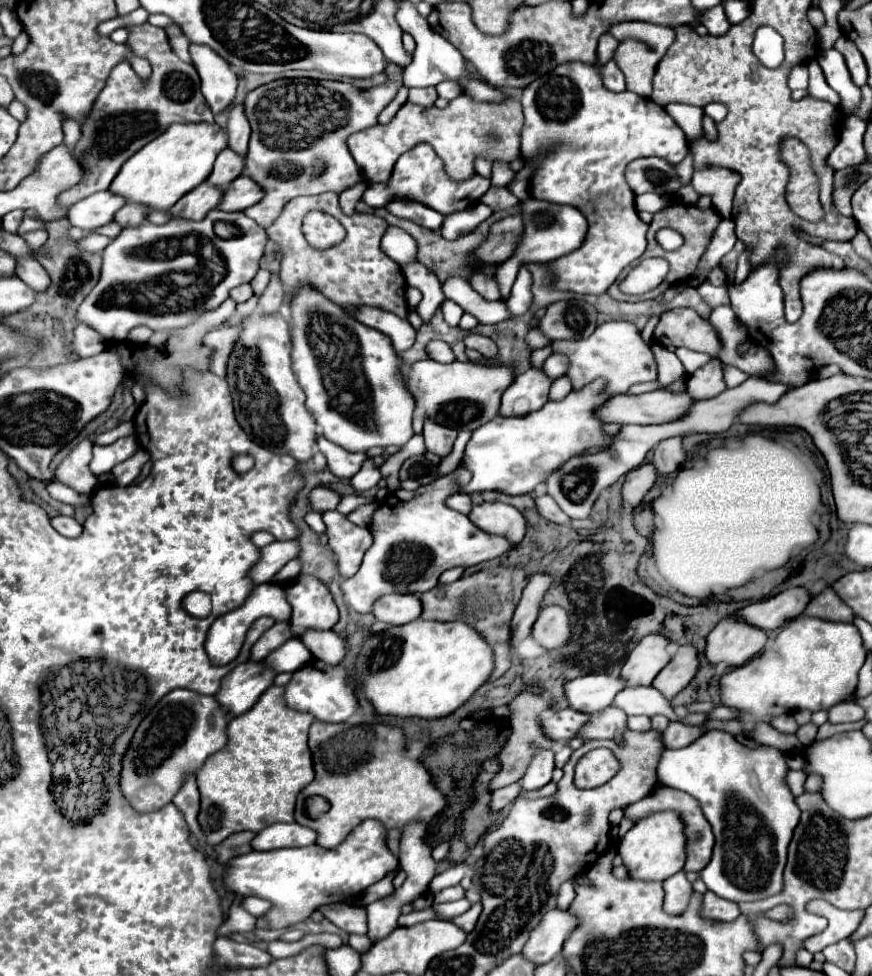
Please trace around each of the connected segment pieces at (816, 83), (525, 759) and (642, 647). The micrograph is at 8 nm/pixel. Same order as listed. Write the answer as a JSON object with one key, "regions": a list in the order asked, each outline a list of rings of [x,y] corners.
{"regions":[[[[810,61],[810,63],[808,63],[808,69],[810,69],[808,95],[810,95],[810,97],[814,97],[814,99],[822,99],[822,101],[830,101],[832,105],[838,105],[838,107],[840,107],[840,111],[842,111],[842,115],[844,115],[844,117],[848,117],[848,111],[842,107],[840,97],[838,97],[838,95],[828,87],[828,83],[826,83],[826,79],[824,79],[824,75],[822,75],[820,65],[818,65],[816,61]]],[[[522,691],[510,703],[510,707],[512,707],[512,719],[510,719],[512,733],[506,739],[506,743],[504,743],[500,755],[498,755],[498,759],[500,759],[500,771],[490,781],[490,791],[506,787],[506,785],[512,785],[512,783],[516,783],[522,777],[522,771],[526,771],[526,765],[530,763],[530,743],[542,745],[542,747],[550,747],[550,749],[556,745],[554,741],[546,741],[546,737],[542,737],[542,729],[538,729],[538,711],[546,709],[550,705],[552,705],[552,701],[546,695],[542,695],[542,693],[530,693],[530,691]]],[[[646,635],[628,655],[620,669],[620,679],[628,683],[628,687],[650,685],[658,671],[670,661],[672,647],[662,635]]]]}

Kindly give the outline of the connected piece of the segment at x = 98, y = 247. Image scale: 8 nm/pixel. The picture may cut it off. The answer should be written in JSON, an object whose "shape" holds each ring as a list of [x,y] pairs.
{"shape":[[[90,233],[78,241],[78,249],[88,251],[88,253],[102,253],[106,245],[108,245],[108,237],[100,233]]]}

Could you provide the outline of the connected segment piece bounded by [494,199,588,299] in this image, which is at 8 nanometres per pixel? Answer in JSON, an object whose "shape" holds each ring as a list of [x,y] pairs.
{"shape":[[[526,199],[520,203],[520,211],[522,211],[522,223],[524,223],[522,239],[518,241],[518,247],[514,249],[514,253],[494,269],[494,281],[504,299],[510,295],[510,289],[520,271],[520,265],[548,263],[552,259],[558,259],[574,251],[584,241],[584,235],[588,229],[586,219],[582,219],[582,213],[578,213],[578,209],[570,205],[554,205],[554,203],[544,203],[538,199]]]}

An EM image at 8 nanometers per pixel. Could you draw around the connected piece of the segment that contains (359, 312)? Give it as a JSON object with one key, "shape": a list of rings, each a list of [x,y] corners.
{"shape":[[[350,307],[344,311],[350,317],[354,317],[356,321],[364,323],[366,327],[372,327],[372,329],[384,333],[386,337],[390,337],[396,353],[402,353],[414,345],[414,339],[416,339],[414,327],[408,321],[396,317],[394,313],[388,313],[388,311],[382,311],[376,307]]]}

